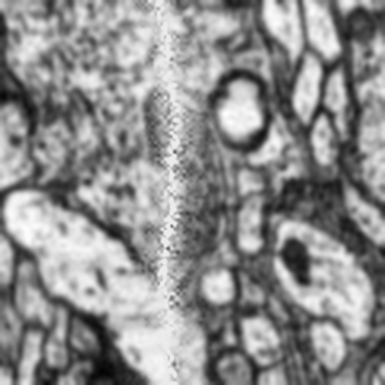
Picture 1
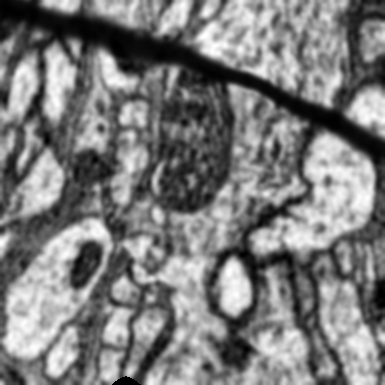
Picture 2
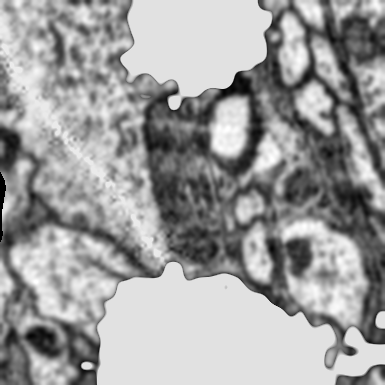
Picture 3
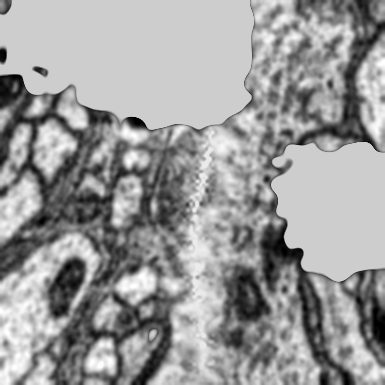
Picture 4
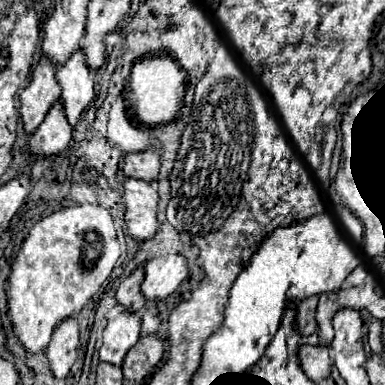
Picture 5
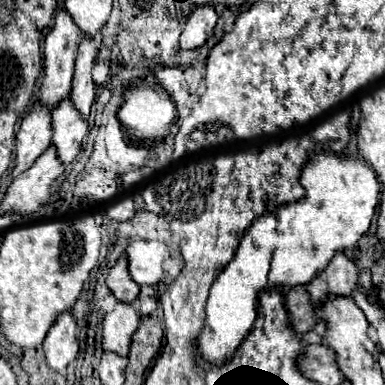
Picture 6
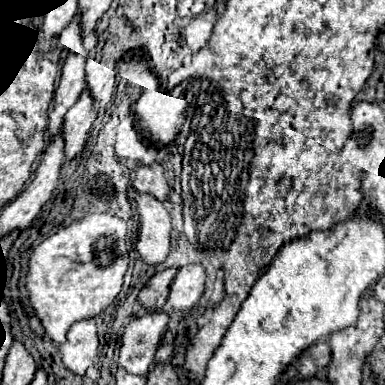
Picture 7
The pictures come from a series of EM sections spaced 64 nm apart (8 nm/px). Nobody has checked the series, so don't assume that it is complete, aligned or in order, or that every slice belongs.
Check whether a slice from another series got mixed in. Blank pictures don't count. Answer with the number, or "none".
none

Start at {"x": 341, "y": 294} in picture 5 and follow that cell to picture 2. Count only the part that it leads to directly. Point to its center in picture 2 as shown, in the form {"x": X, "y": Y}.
{"x": 344, "y": 252}

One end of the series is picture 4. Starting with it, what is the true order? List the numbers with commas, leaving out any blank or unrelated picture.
4, 2, 6, 5, 1, 7, 3

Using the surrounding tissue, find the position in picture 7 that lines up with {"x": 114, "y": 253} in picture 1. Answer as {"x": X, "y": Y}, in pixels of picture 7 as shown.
{"x": 286, "y": 260}

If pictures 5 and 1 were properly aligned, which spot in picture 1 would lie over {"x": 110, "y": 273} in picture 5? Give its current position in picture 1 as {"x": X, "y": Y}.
{"x": 279, "y": 282}

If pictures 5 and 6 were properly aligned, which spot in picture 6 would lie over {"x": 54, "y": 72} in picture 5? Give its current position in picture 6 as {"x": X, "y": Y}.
{"x": 53, "y": 101}

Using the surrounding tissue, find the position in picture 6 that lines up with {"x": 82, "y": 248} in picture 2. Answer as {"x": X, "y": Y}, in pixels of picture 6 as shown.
{"x": 58, "y": 232}

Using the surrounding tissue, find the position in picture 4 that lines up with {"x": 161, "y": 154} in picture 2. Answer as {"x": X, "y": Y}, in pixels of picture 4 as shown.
{"x": 156, "y": 197}

